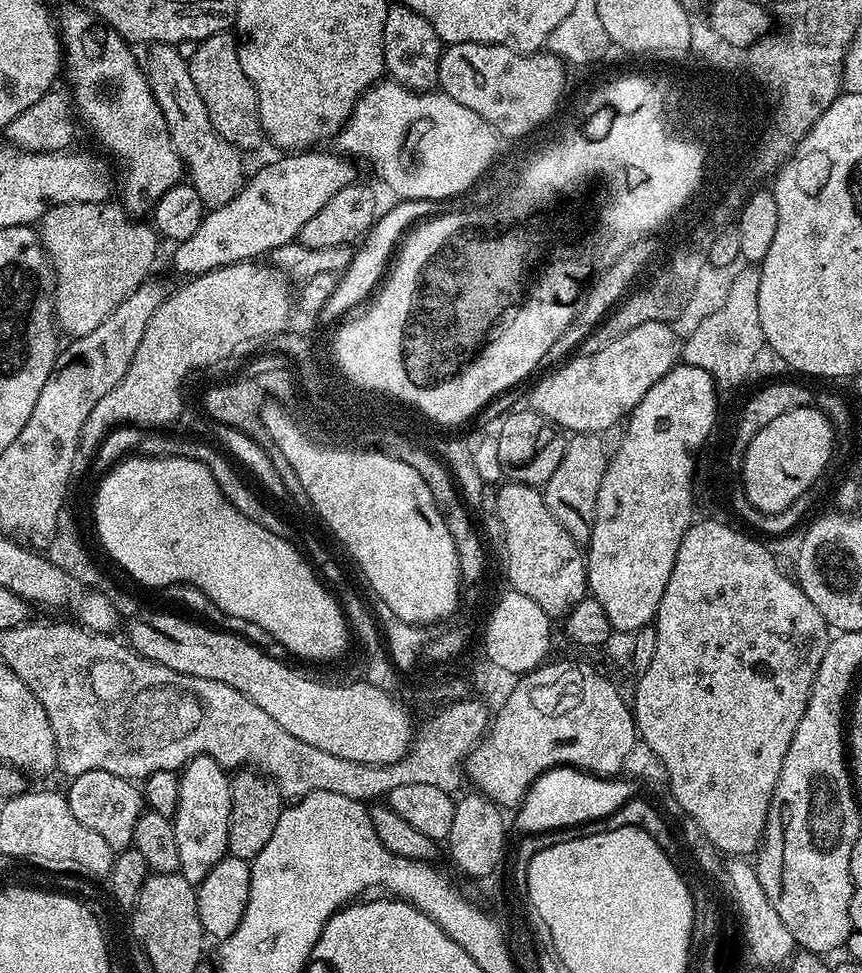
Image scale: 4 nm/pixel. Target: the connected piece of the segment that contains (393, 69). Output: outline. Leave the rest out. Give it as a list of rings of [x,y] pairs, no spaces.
[[[403,2],[389,7],[384,23],[384,71],[396,83],[406,86],[412,92],[427,92],[438,84],[438,66],[442,41],[434,34],[434,26]]]

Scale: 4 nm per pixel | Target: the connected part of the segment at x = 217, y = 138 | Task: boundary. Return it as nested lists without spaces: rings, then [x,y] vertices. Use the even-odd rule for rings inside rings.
[[[149,44],[146,52],[148,85],[166,118],[176,151],[186,165],[187,179],[196,187],[202,202],[209,209],[226,206],[226,202],[237,196],[246,183],[245,157],[239,148],[226,142],[226,138],[214,130],[206,102],[202,102],[202,94],[198,94],[194,78],[190,78],[189,60],[182,58],[179,47],[175,44]]]

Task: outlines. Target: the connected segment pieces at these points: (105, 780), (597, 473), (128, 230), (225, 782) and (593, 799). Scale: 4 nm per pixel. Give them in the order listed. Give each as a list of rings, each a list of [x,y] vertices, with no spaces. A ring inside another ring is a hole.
[[[86,770],[86,774],[73,776],[67,783],[68,805],[74,818],[78,818],[82,826],[97,832],[111,846],[113,853],[131,848],[134,826],[138,826],[138,818],[146,810],[141,785],[118,774],[109,774],[107,770]]]
[[[577,433],[568,441],[565,454],[543,485],[544,504],[554,518],[579,544],[586,544],[592,533],[594,518],[597,510],[598,490],[601,488],[602,478],[608,469],[610,454],[602,442],[603,437],[597,433]]]
[[[112,203],[63,204],[50,209],[38,221],[40,245],[56,272],[56,323],[65,337],[85,336],[90,330],[102,326],[109,314],[153,275],[152,263],[156,260],[158,241],[156,229],[148,222],[139,224],[136,221],[139,219],[129,215],[119,203]]]
[[[195,756],[193,760],[185,764],[179,773],[180,785],[178,786],[178,810],[172,820],[174,826],[174,838],[178,838],[178,862],[180,863],[179,873],[186,878],[186,882],[190,882],[193,886],[202,882],[202,878],[206,878],[206,874],[210,874],[210,870],[214,870],[214,866],[218,866],[218,862],[223,856],[228,855],[228,823],[230,822],[230,806],[232,805],[232,781],[229,773],[218,762],[214,762],[214,758],[209,756]]]
[[[552,768],[532,783],[524,801],[515,809],[516,824],[521,833],[549,832],[555,828],[569,828],[588,820],[602,820],[633,799],[633,781],[628,778],[605,778],[578,768]]]

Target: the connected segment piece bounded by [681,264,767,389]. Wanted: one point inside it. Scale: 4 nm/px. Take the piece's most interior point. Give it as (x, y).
(727, 343)

